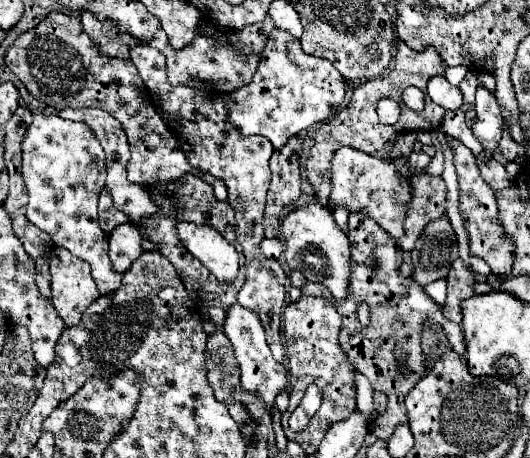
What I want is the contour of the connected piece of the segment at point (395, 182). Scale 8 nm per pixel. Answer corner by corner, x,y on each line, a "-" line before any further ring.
343,146
333,156
331,184
331,208
345,206
349,212
361,212
369,218
375,218
377,224
395,240
403,236
403,220
411,202
411,178
403,180
393,162

